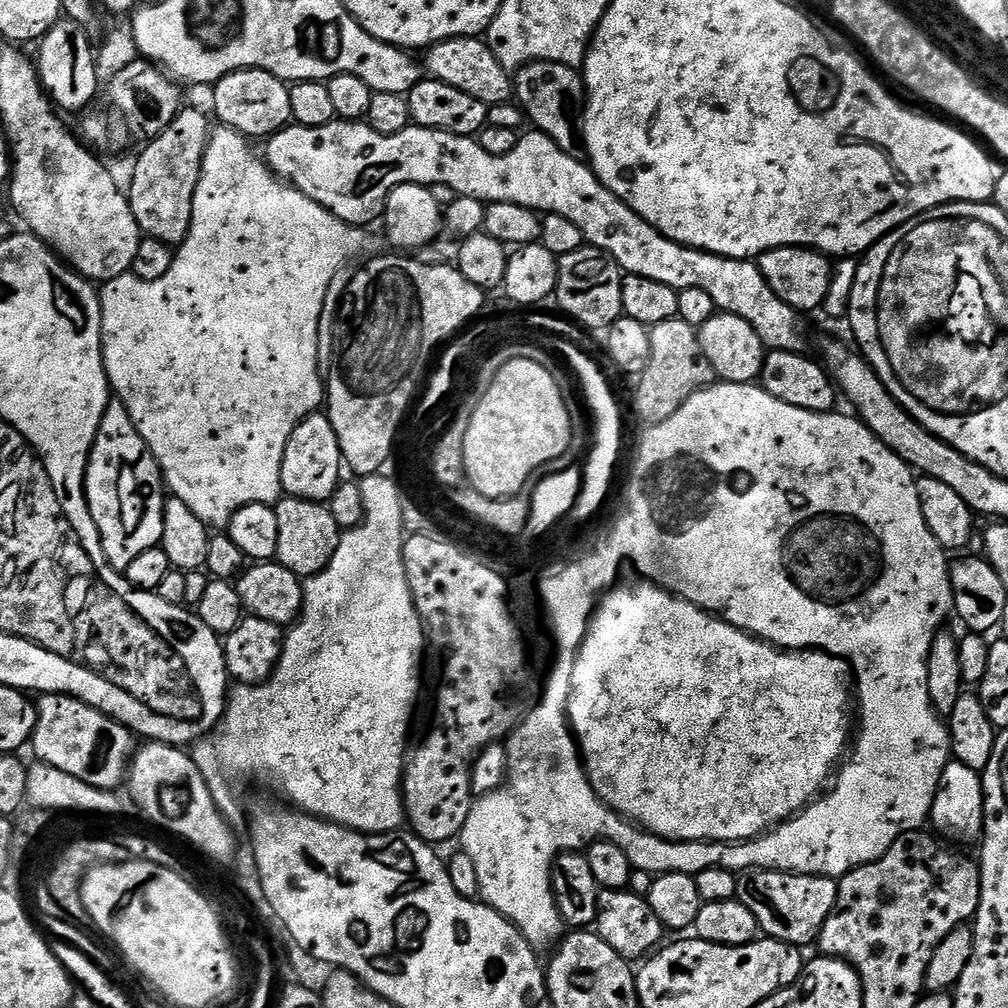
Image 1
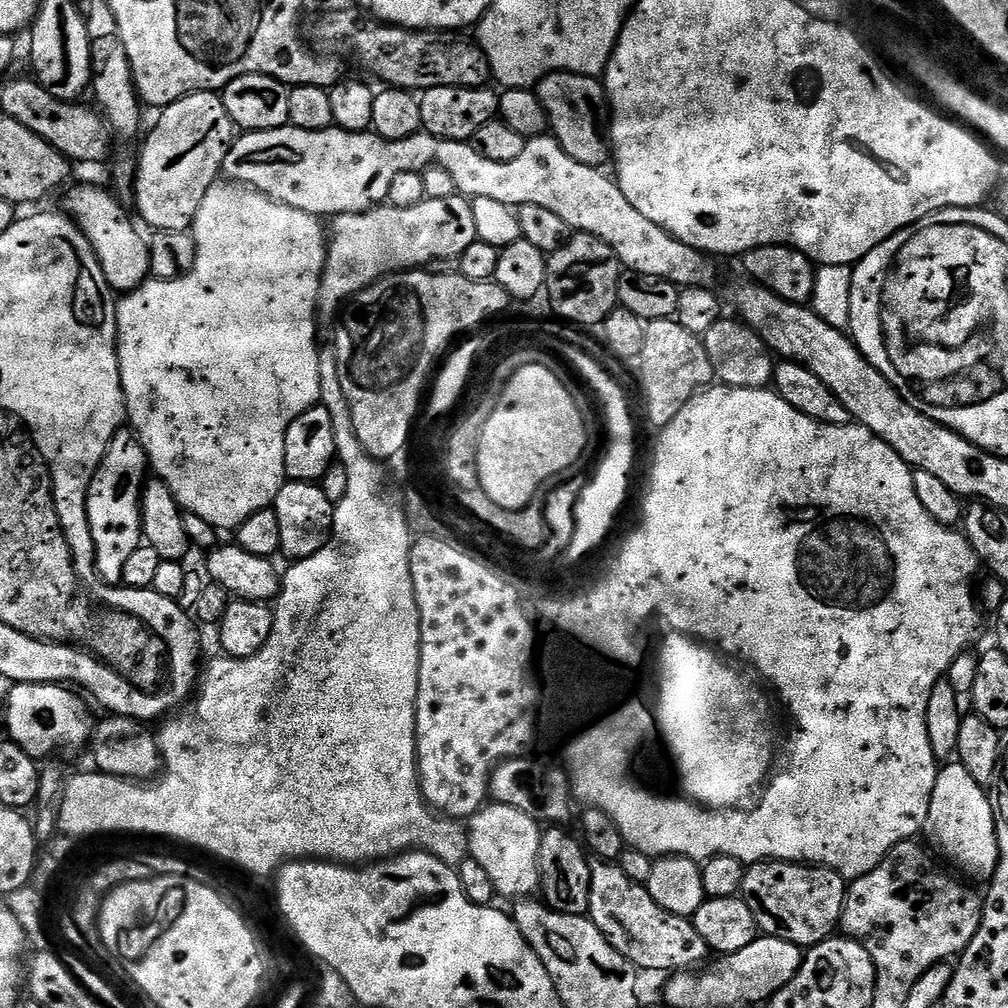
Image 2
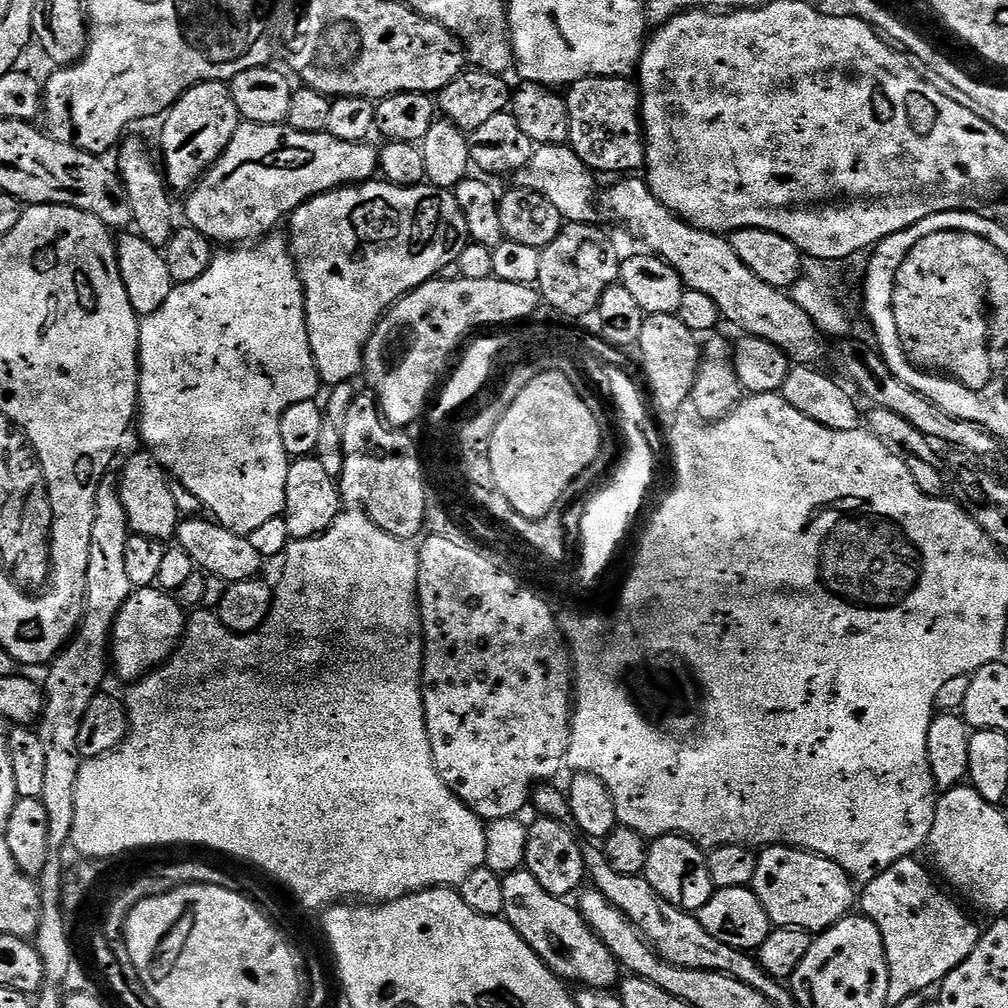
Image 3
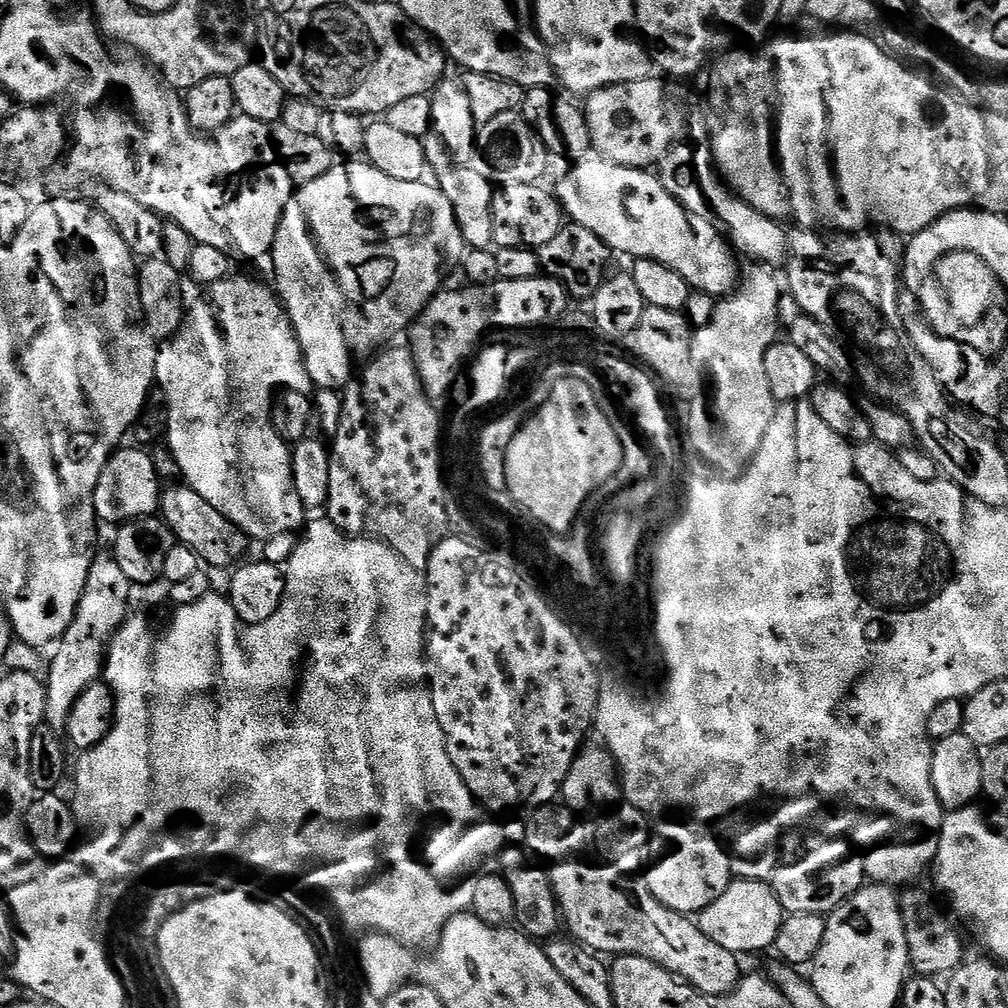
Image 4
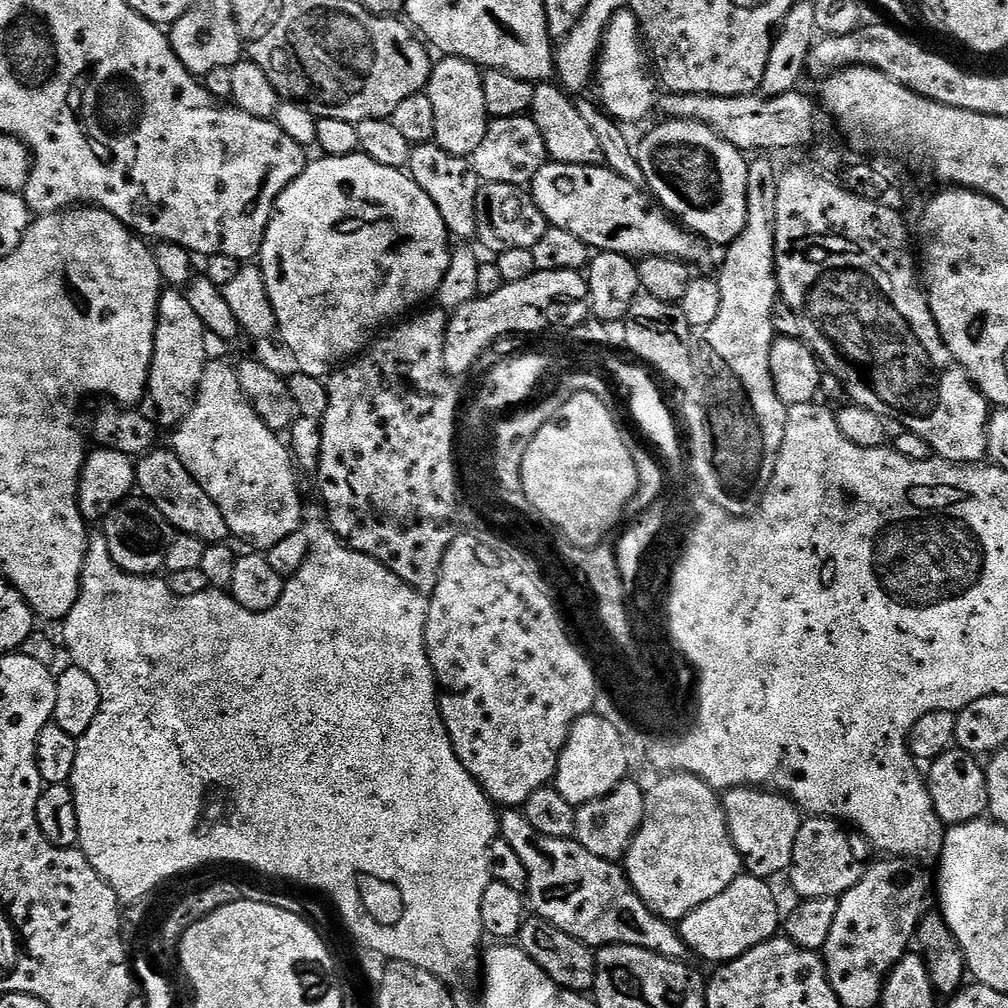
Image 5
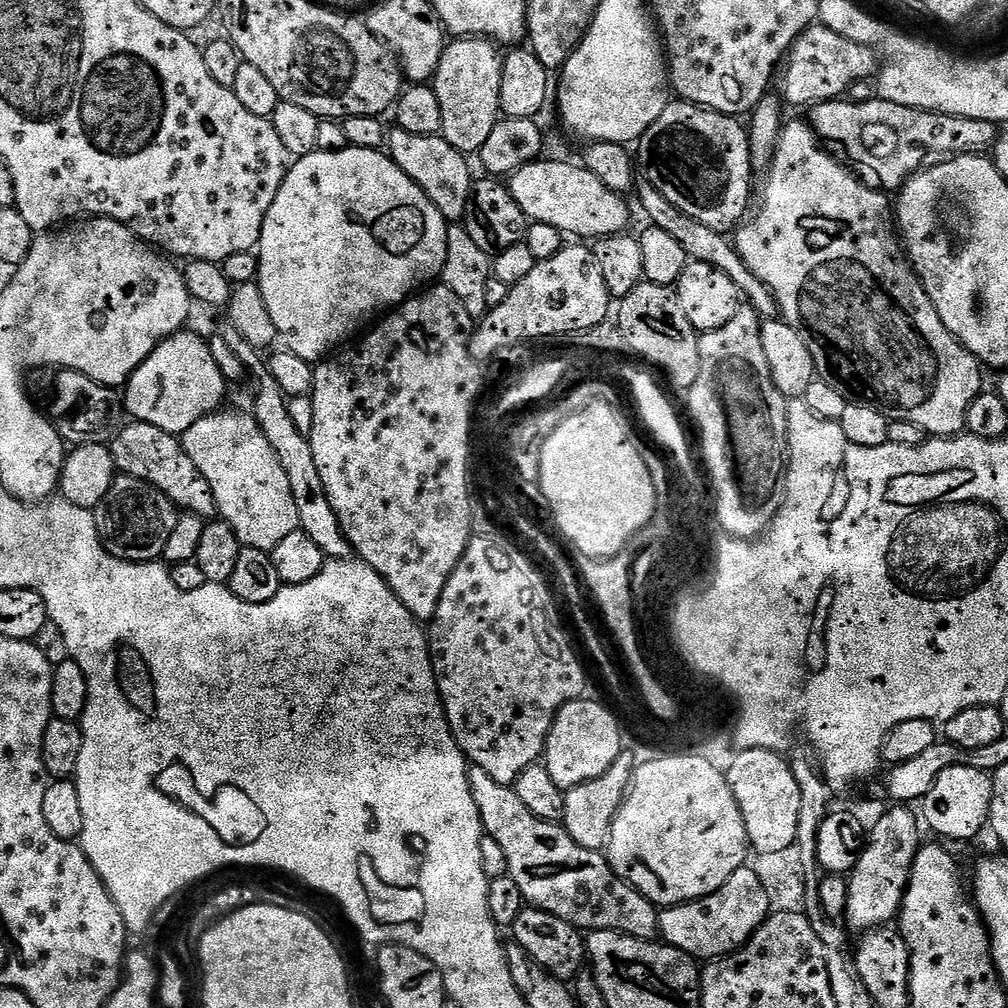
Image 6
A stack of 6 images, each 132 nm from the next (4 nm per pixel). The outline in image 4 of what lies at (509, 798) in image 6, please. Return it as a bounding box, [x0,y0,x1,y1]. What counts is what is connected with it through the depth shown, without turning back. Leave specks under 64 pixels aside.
[547,858,742,998]

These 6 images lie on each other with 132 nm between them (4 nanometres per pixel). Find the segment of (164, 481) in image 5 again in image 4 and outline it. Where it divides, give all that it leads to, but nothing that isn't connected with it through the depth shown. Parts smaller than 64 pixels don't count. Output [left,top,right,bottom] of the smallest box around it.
[160,486,250,568]

